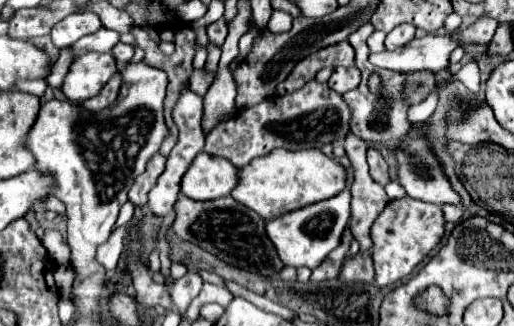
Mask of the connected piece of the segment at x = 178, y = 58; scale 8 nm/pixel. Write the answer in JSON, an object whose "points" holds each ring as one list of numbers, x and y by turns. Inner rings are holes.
{"points":[[135,28,133,36,137,40,137,46,141,46,147,52,143,60,169,74,169,86,167,86,167,98,165,98,165,118,167,118,165,122,175,124,171,118,171,110,173,110,175,102,179,100,183,86,189,86,193,58,195,58,195,46,197,46,197,34,193,28,181,28,179,46,171,56,165,56,161,50,157,50,157,42,153,42,141,28]]}

